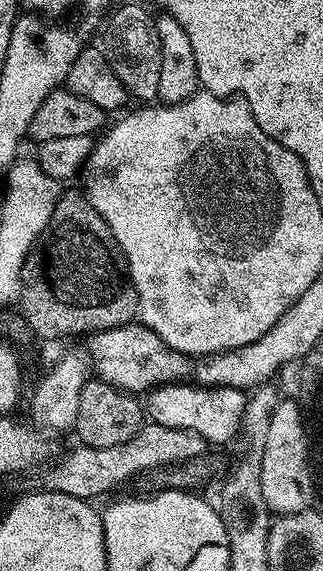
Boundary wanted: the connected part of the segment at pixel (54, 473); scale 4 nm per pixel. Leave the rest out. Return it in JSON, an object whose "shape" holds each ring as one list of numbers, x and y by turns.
{"shape":[[148,422,129,441,121,441,121,445,108,447,88,447,79,445,60,463,55,463,39,479,38,486,48,491,65,493,69,497,95,501,98,495,143,475,146,471,162,472,174,467,176,463,188,463,191,459,206,456,209,444,197,433,185,429,169,429,165,425]]}

